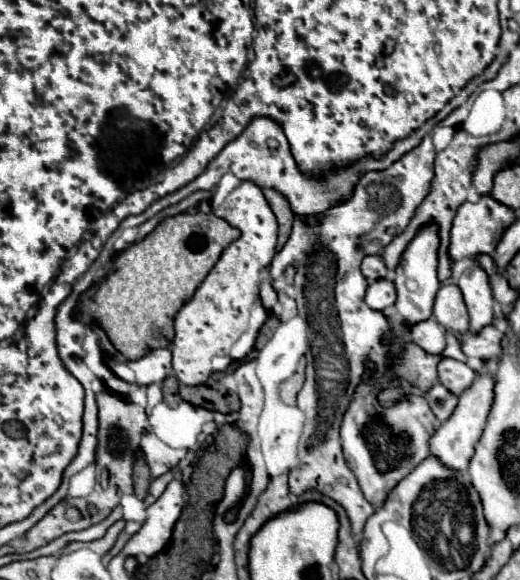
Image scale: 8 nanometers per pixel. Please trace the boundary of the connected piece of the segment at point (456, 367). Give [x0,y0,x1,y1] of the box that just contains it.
[438,357,476,395]

